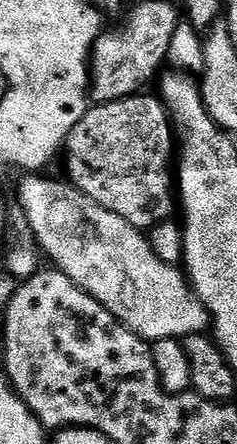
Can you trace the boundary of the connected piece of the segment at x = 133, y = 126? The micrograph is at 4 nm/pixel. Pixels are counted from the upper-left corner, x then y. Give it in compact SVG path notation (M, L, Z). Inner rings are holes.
M148 96L124 97L120 101L107 101L104 105L93 104L89 108L88 114L78 123L78 127L74 127L74 131L70 131L67 141L62 146L62 158L64 157L65 163L68 164L67 180L83 191L85 197L94 199L94 203L106 207L106 211L114 211L114 215L122 215L122 219L126 219L126 223L130 223L135 229L141 231L150 231L160 222L169 220L173 216L172 212L175 209L177 212L178 209L178 189L174 184L174 122L159 96Z

